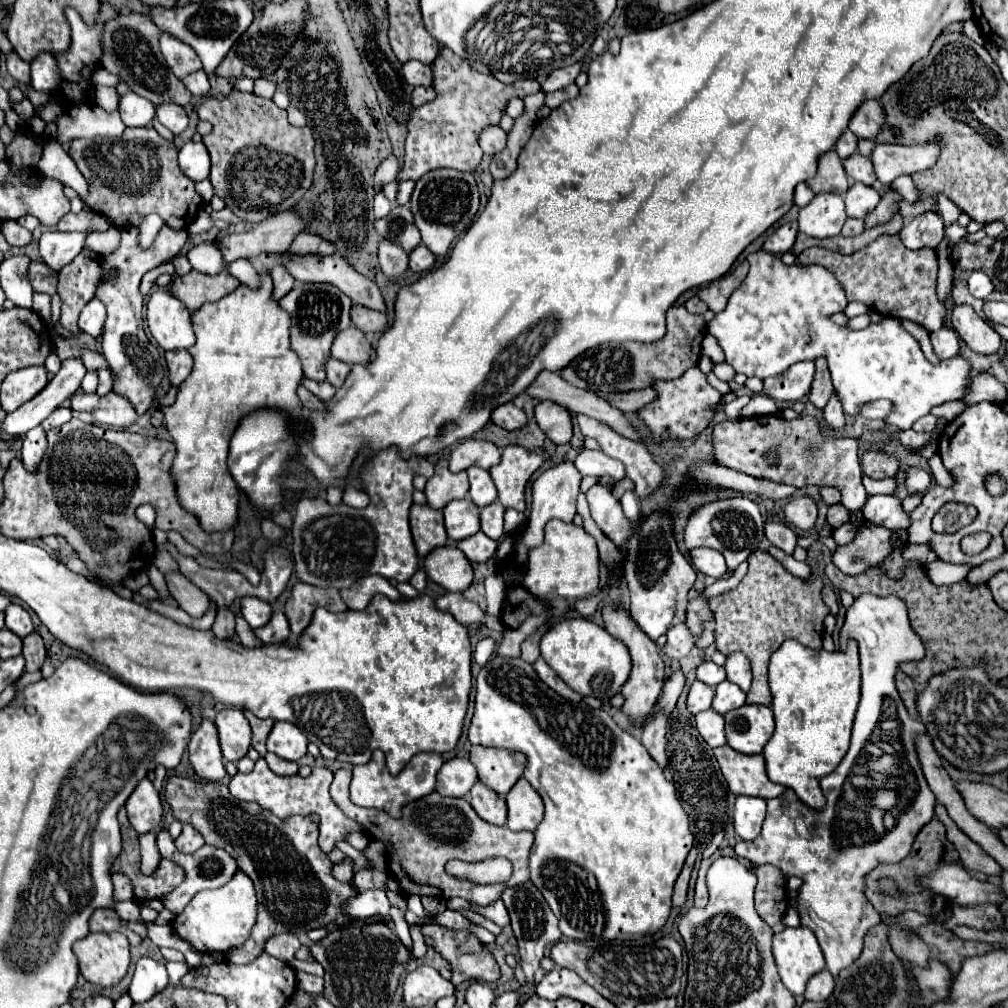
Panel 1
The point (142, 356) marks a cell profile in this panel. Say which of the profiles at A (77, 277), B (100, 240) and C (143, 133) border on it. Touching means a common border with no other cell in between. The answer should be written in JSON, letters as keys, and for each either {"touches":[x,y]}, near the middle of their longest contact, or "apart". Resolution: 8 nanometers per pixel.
{"A":{"touches":[100,275]},"B":{"touches":[115,247]},"C":{"touches":[174,229]}}

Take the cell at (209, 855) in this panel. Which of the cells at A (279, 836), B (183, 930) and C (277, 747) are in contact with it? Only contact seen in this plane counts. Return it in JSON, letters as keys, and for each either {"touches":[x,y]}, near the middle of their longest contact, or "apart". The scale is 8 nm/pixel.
{"A":{"touches":[226,851]},"B":{"touches":[207,889]},"C":"apart"}

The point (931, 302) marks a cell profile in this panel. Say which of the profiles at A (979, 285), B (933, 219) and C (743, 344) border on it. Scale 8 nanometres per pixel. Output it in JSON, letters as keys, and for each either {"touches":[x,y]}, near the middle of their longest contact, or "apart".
{"A":"apart","B":{"touches":[914,249]},"C":{"touches":[832,273]}}

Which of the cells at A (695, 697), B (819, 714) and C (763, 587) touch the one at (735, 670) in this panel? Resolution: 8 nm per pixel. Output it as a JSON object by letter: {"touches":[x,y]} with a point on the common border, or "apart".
{"A":"apart","B":"apart","C":{"touches":[750,666]}}

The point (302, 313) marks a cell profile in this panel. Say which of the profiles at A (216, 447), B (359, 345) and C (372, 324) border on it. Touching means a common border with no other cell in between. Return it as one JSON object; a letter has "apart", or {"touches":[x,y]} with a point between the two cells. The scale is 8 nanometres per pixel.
{"A":{"touches":[290,336]},"B":{"touches":[335,337]},"C":{"touches":[349,314]}}

